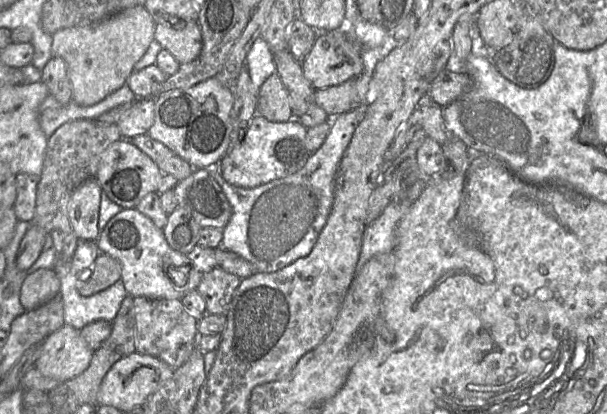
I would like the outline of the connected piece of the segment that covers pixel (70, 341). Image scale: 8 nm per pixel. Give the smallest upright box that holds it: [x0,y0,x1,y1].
[34,324,93,383]

